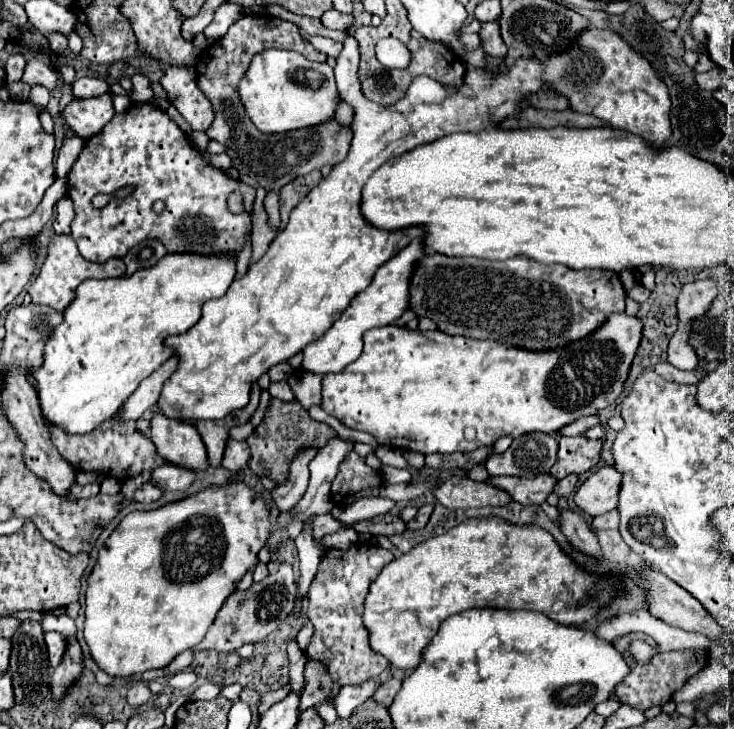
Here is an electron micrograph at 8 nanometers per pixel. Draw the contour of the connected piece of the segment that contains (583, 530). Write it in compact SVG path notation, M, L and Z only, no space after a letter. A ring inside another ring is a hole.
M562 512L562 534L566 536L566 540L582 554L594 558L594 560L602 560L602 550L600 544L596 540L596 536L590 532L590 526L586 524L586 520L582 518L582 514L578 512Z

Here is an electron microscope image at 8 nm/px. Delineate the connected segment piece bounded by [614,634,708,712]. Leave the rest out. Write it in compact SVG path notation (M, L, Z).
M628 634L628 636L622 636L622 638L618 638L618 640L614 642L614 648L622 654L622 658L626 660L626 664L630 666L630 676L626 676L626 678L614 688L614 694L618 696L620 702L624 702L624 704L628 704L628 706L632 706L632 708L638 708L638 710L642 710L642 712L648 710L648 708L654 706L654 704L664 706L664 704L672 698L672 694L682 688L682 684L684 684L690 676L698 674L698 672L708 664L708 652L706 652L706 650L672 650L672 652L658 652L648 664L640 666L640 664L636 664L636 662L632 660L632 656L630 656L630 652L628 652L628 644L630 644L632 640L644 640L644 642L648 642L648 644L654 646L654 640L652 640L652 638L646 638L646 634Z

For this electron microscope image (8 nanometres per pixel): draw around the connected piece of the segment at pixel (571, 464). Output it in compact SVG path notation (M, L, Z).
M582 436L560 438L558 462L552 466L550 474L556 480L560 480L568 474L582 474L598 464L600 450L602 450L600 440L588 440Z

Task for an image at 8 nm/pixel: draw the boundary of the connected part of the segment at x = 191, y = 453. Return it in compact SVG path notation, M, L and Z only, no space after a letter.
M156 412L150 438L166 462L194 472L204 472L208 468L206 446L192 424L166 420Z

